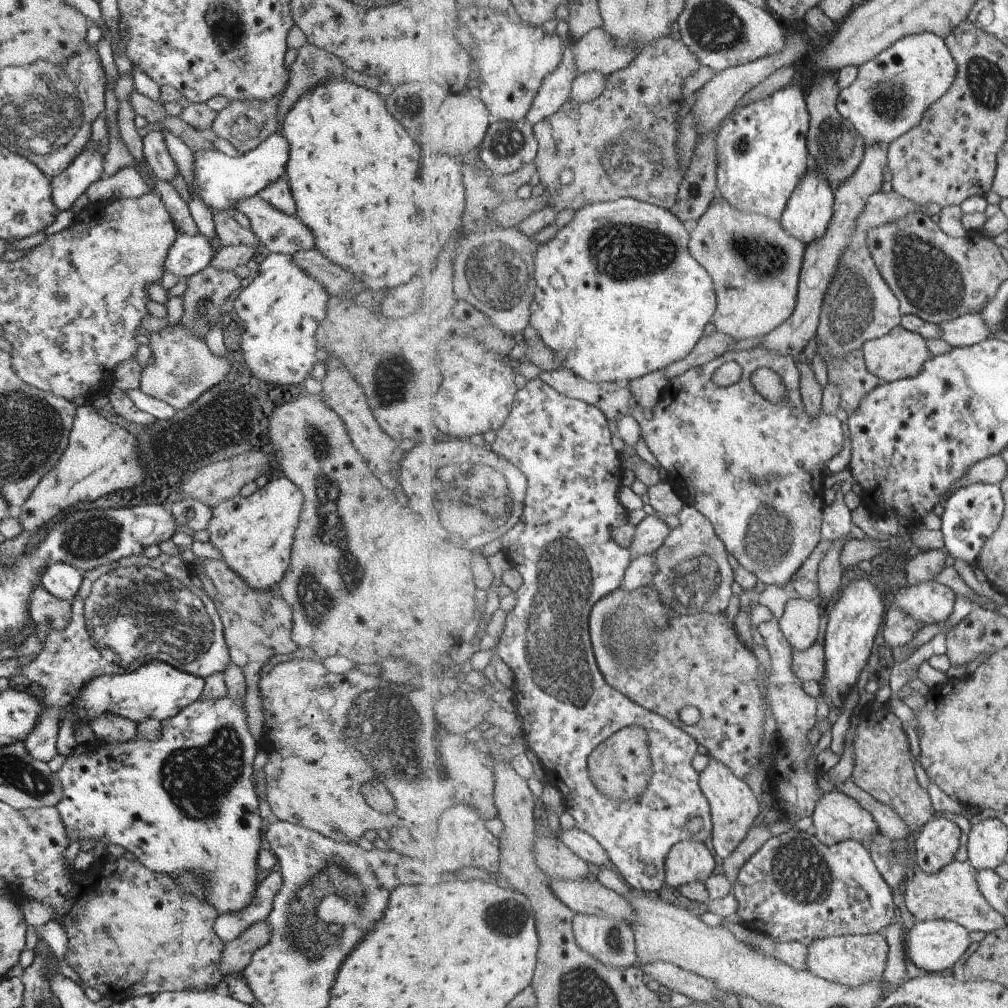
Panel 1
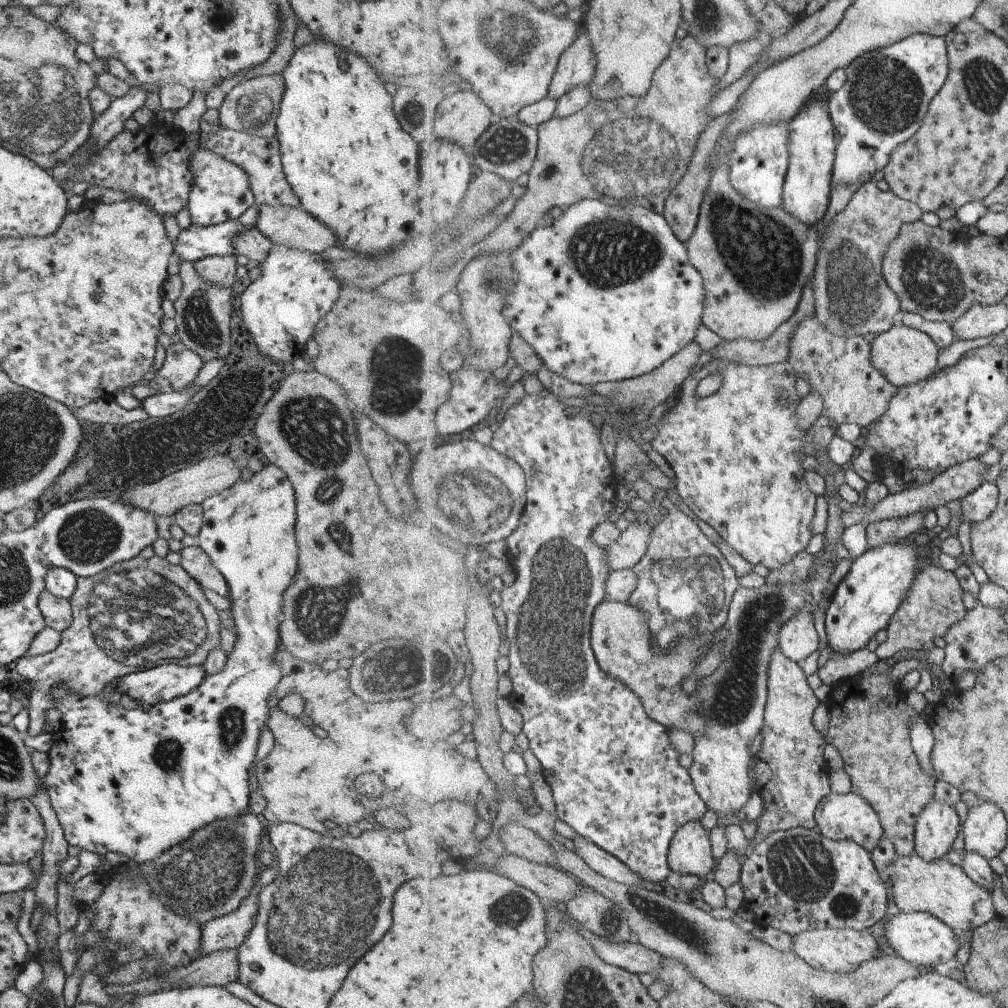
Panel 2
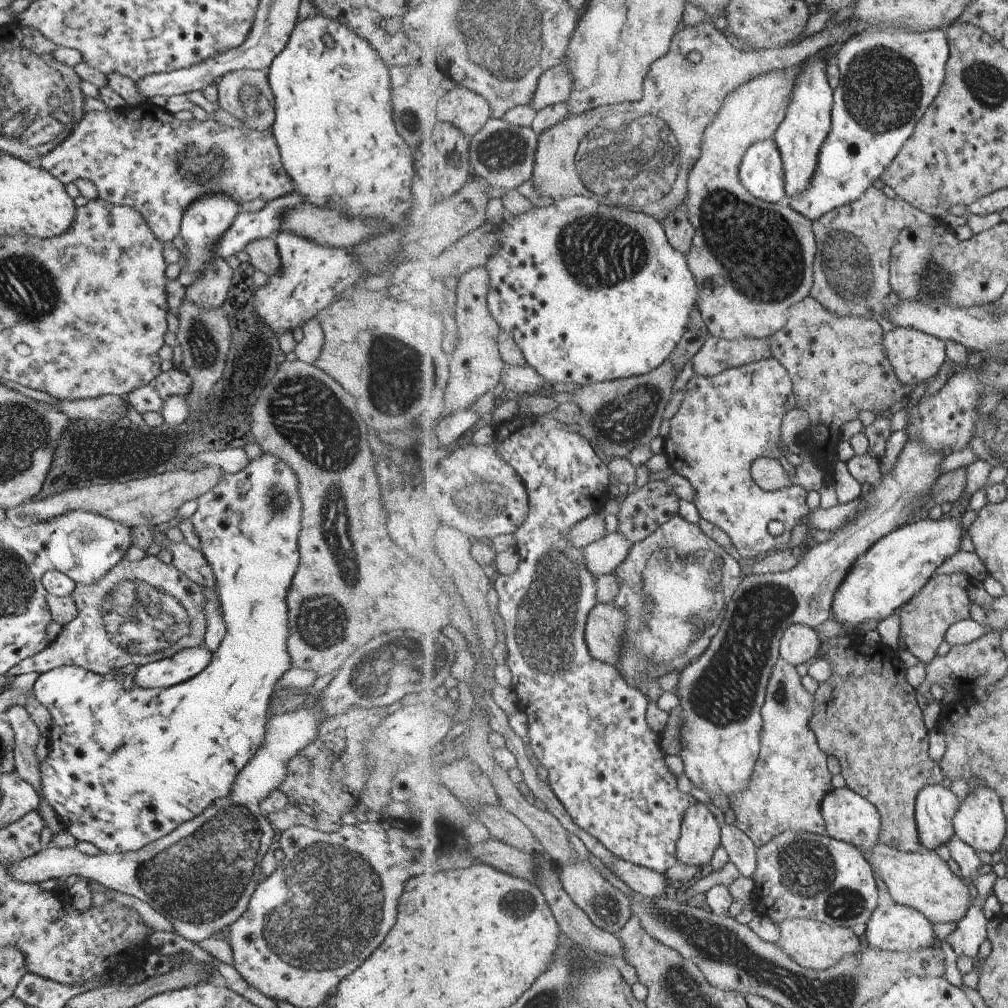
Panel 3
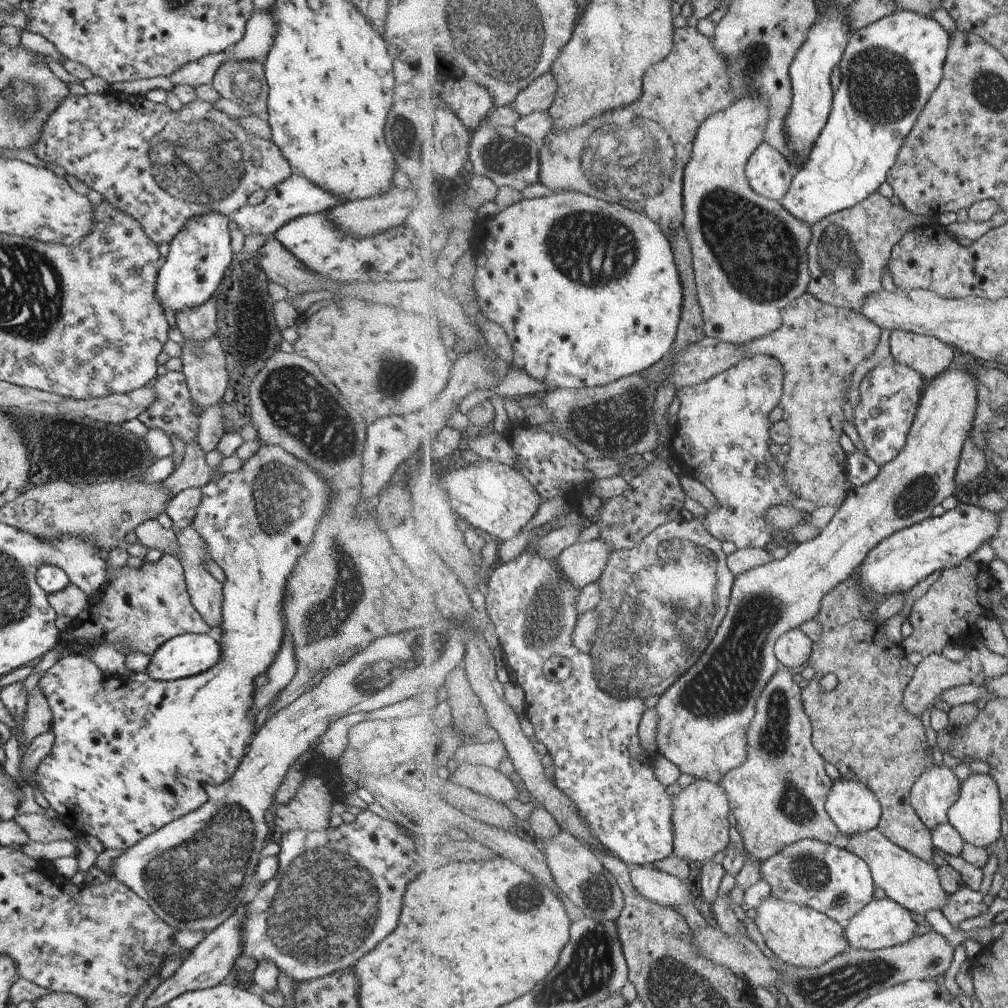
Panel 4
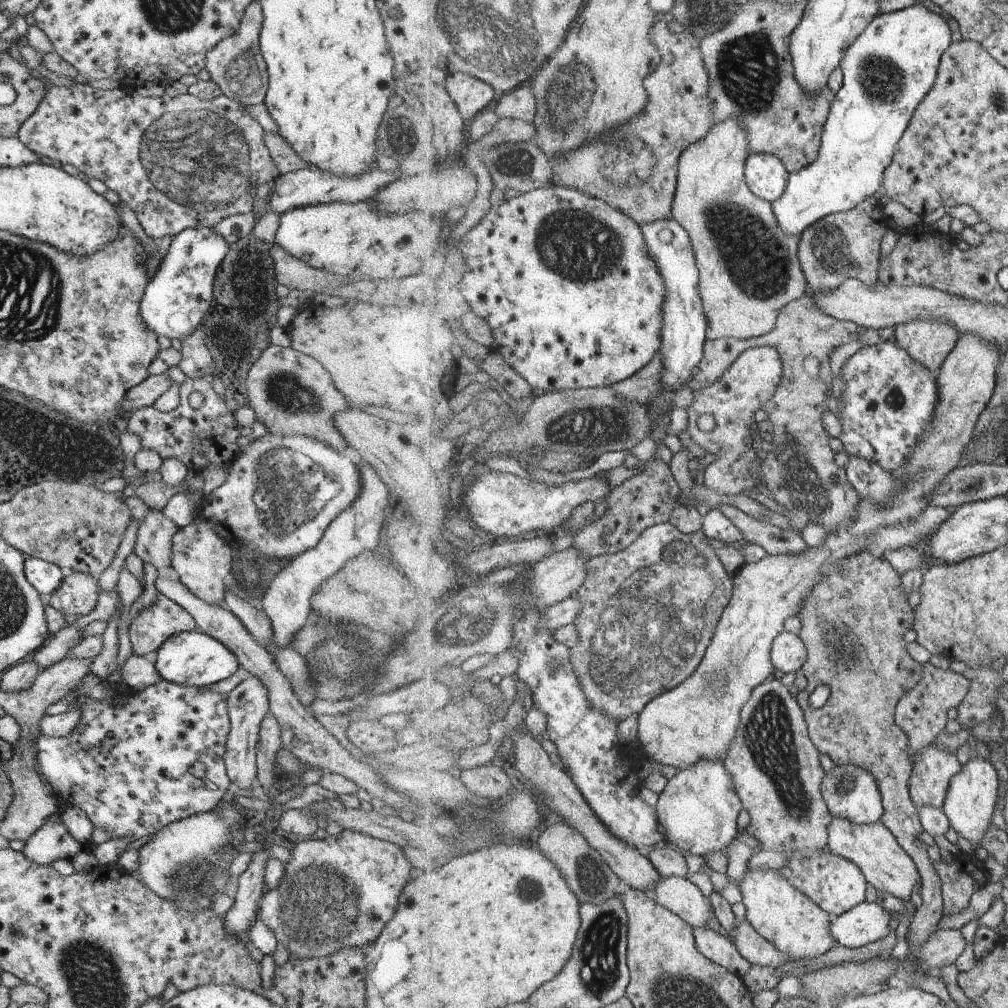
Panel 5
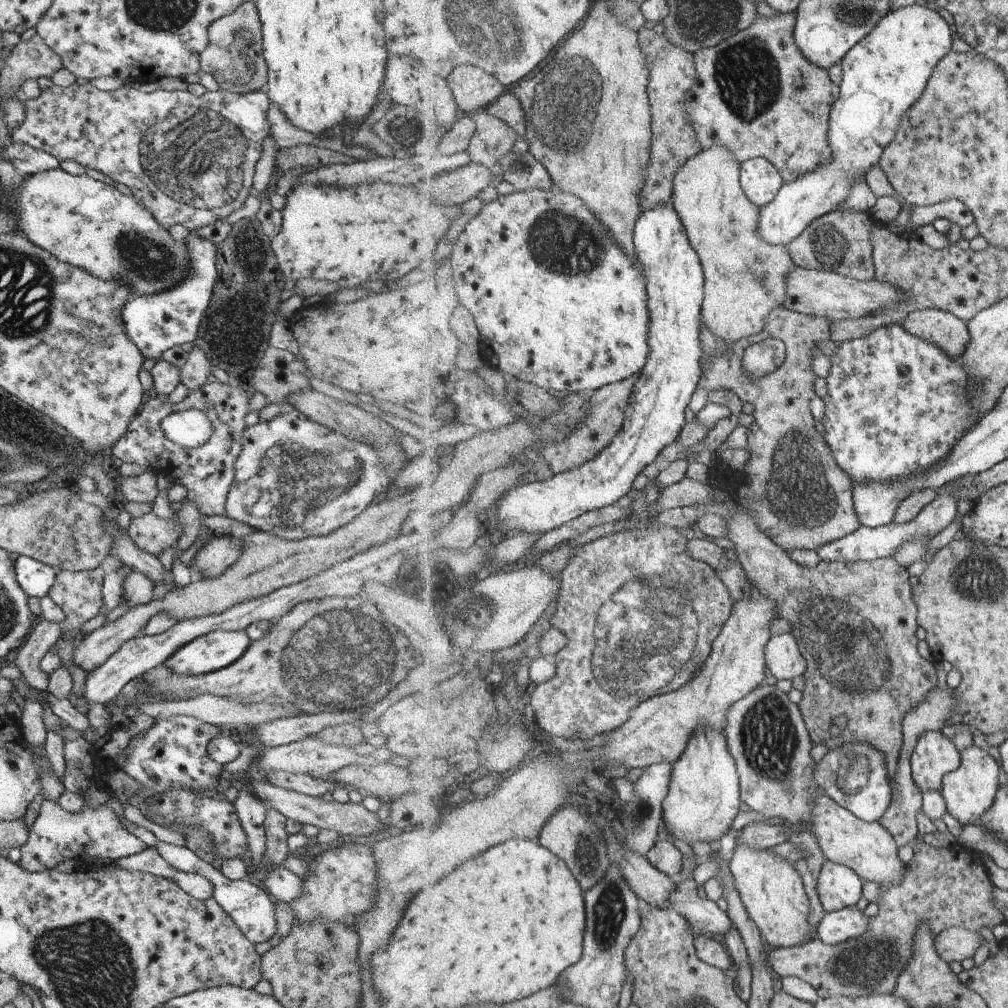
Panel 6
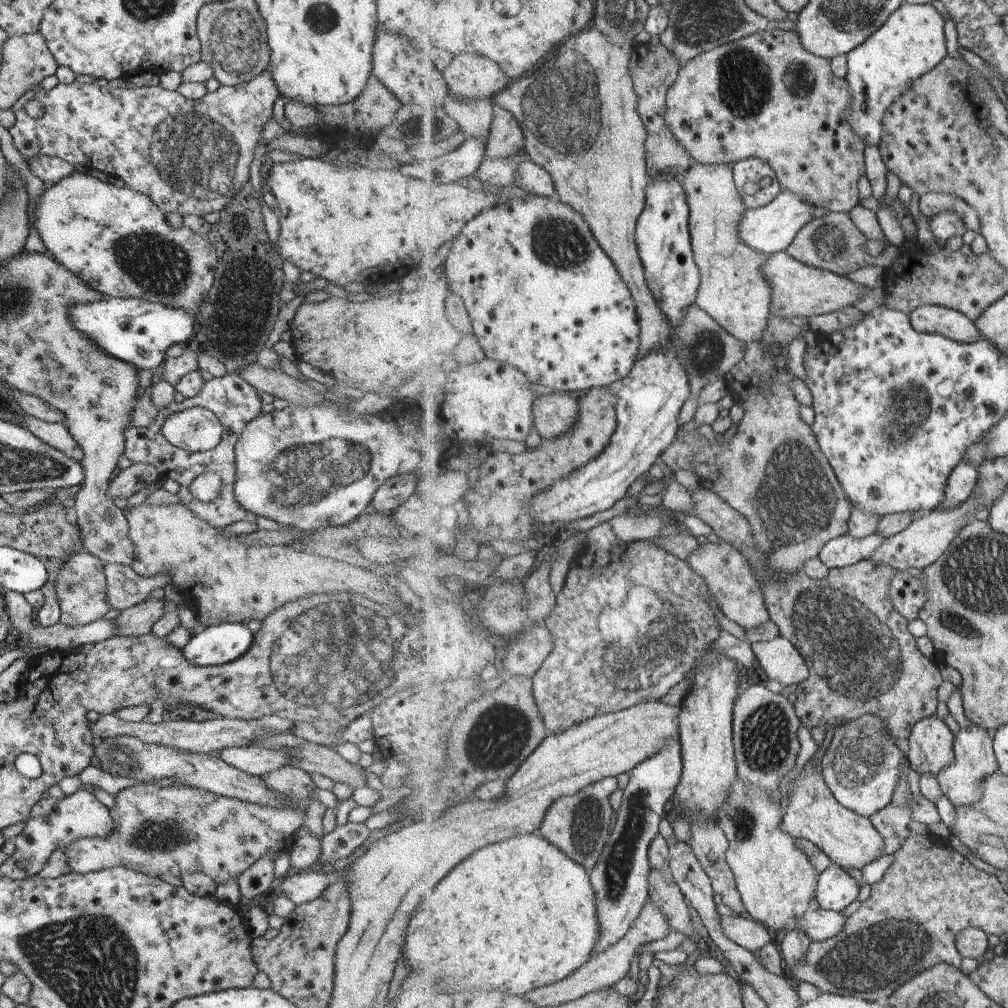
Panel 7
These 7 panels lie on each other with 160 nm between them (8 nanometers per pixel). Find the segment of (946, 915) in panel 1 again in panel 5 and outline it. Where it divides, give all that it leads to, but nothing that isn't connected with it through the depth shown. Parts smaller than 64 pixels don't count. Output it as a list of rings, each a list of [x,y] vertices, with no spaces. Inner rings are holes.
[[[834,816],[830,824],[828,847],[833,854],[856,862],[875,889],[888,892],[903,902],[909,902],[919,886],[922,889],[922,876],[918,865],[882,820],[870,825],[858,825],[854,821]]]

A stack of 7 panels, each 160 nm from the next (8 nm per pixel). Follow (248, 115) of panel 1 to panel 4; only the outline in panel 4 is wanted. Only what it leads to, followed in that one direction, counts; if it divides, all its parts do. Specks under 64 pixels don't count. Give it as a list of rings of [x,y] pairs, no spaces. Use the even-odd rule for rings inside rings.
[[[228,59],[215,71],[211,86],[222,98],[259,117],[266,112],[268,86],[259,61]]]

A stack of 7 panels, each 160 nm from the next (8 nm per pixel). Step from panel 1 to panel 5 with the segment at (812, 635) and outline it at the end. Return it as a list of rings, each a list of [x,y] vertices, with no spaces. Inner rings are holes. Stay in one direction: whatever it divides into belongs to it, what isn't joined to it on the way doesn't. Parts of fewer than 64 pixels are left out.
[[[783,631],[774,640],[772,659],[776,666],[777,675],[799,672],[808,659],[806,641],[801,635]]]

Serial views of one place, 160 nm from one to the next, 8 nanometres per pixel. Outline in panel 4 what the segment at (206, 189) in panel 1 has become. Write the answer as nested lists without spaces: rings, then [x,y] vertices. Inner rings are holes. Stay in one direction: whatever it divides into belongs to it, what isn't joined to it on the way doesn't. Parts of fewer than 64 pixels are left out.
[[[206,212],[187,219],[170,239],[169,252],[154,284],[156,299],[163,310],[173,310],[177,315],[182,308],[197,306],[213,295],[233,255],[229,247],[229,225],[229,216]]]

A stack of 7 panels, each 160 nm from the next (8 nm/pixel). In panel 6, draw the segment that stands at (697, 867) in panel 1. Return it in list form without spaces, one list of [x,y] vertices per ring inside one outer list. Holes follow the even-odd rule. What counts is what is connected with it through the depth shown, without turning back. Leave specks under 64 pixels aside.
[[[701,727],[692,736],[690,743],[682,757],[673,764],[674,774],[671,779],[670,791],[663,803],[662,820],[670,838],[675,838],[695,844],[695,842],[707,842],[710,845],[717,845],[725,834],[731,830],[735,818],[739,816],[741,808],[742,788],[738,766],[734,756],[730,753],[728,738],[725,729],[718,731],[710,727]]]

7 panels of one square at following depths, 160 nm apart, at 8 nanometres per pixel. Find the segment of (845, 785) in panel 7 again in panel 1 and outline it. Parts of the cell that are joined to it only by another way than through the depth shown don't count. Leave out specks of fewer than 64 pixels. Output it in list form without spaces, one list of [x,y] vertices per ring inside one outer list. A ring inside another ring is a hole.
[[[832,790],[825,794],[815,809],[812,831],[827,846],[855,839],[870,847],[879,834],[879,824],[877,824],[876,818],[873,818],[873,814],[869,810],[865,810],[865,807],[856,798],[841,790]]]

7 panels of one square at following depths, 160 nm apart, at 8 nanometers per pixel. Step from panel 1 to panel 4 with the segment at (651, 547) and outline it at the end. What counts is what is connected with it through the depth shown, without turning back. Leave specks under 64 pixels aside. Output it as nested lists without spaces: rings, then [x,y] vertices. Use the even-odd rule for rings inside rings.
[[[593,539],[567,547],[557,558],[568,581],[578,589],[597,583],[615,550],[604,540]]]

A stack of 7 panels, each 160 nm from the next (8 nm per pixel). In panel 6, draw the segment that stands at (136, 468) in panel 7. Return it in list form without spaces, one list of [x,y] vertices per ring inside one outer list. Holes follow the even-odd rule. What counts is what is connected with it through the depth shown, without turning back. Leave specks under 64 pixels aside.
[[[145,470],[143,474],[136,477],[118,477],[115,475],[115,489],[119,490],[123,500],[127,502],[143,502],[152,504],[155,496],[160,494],[157,490],[156,474]]]

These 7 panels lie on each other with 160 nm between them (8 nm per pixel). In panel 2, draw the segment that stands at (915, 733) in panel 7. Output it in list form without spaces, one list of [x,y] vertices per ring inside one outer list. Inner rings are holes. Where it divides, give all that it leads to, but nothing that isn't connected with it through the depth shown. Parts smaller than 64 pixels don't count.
[[[931,800],[918,819],[916,853],[927,862],[940,860],[951,851],[962,826],[955,806]]]

